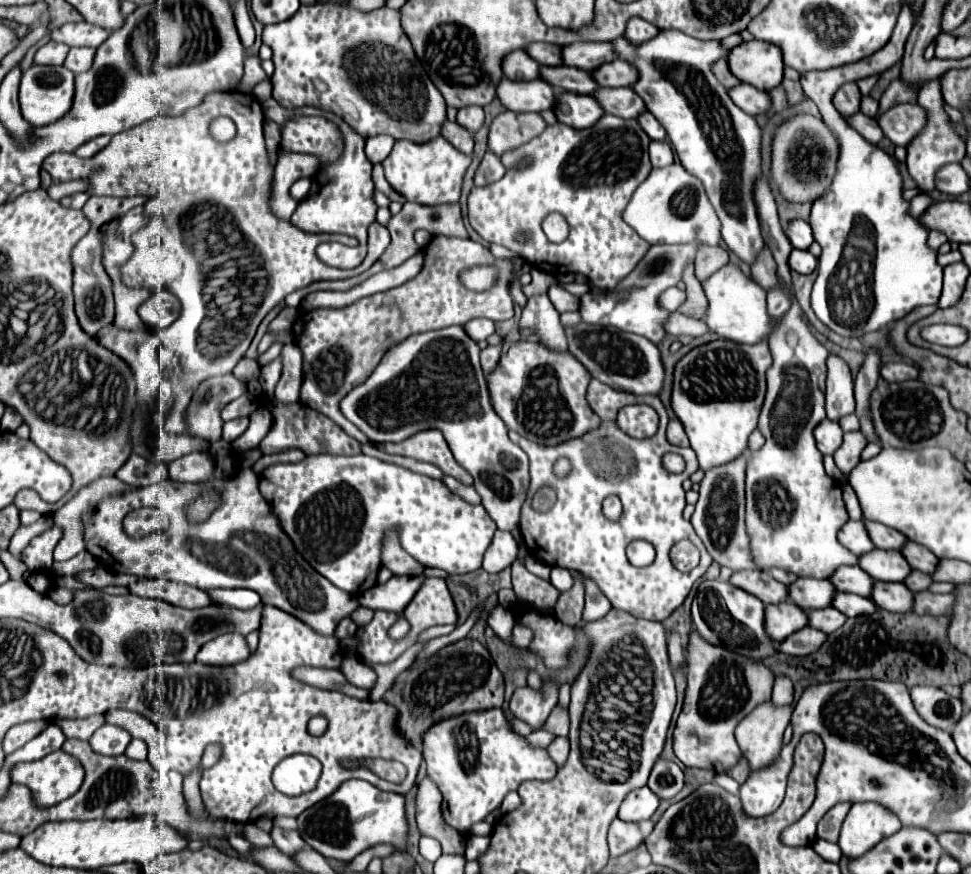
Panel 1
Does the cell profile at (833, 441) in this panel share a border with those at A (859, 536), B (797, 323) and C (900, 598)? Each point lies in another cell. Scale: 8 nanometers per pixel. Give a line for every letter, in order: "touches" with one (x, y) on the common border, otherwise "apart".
A: apart
B: touches (814, 438)
C: apart

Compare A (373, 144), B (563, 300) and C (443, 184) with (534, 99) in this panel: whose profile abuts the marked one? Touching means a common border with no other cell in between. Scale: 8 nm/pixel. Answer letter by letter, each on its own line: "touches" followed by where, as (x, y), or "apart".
A: apart
B: apart
C: apart

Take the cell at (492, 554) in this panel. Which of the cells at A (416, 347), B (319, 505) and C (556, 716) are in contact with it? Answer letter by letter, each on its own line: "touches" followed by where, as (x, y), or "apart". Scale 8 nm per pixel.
A: touches (503, 530)
B: touches (487, 547)
C: apart

